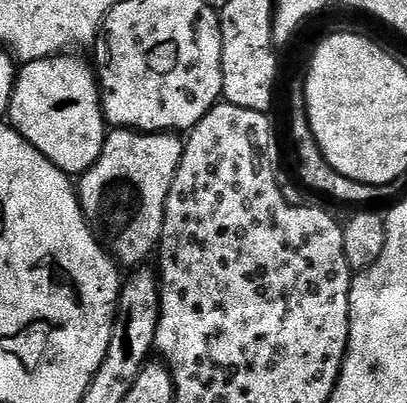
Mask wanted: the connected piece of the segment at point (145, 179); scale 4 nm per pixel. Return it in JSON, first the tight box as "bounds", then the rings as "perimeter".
{"bounds":[78,128,184,267],"perimeter":[[[113,128],[111,132],[104,138],[104,146],[102,147],[102,155],[96,160],[95,165],[91,165],[78,181],[78,196],[80,206],[84,212],[84,218],[88,221],[88,226],[92,228],[92,232],[100,239],[100,244],[112,254],[113,258],[121,266],[140,267],[145,264],[144,261],[148,256],[157,252],[160,244],[160,236],[162,235],[162,223],[164,222],[164,212],[166,211],[166,199],[170,195],[170,187],[174,183],[174,175],[178,171],[178,163],[182,163],[182,155],[184,154],[184,141],[179,138],[176,133],[138,133],[135,129],[118,129]]]}

